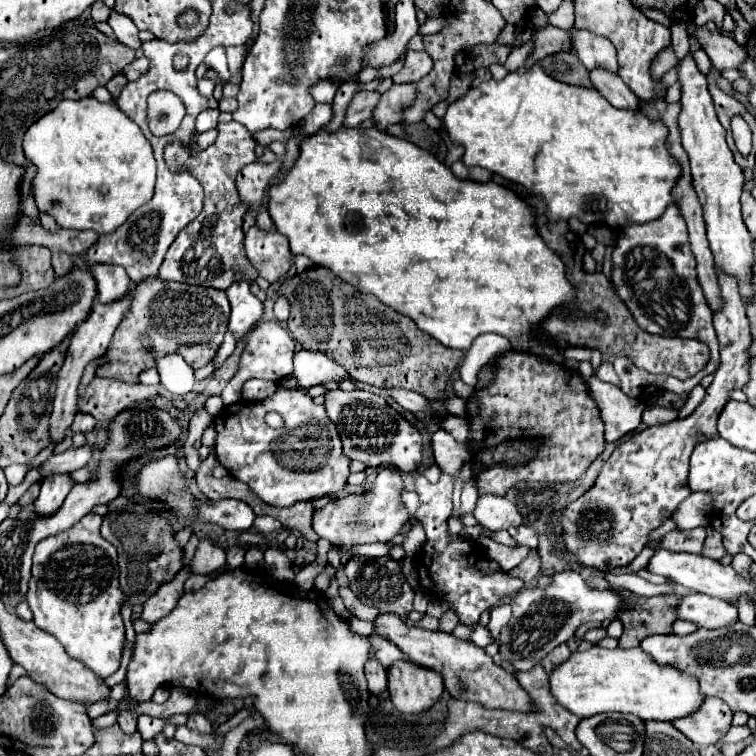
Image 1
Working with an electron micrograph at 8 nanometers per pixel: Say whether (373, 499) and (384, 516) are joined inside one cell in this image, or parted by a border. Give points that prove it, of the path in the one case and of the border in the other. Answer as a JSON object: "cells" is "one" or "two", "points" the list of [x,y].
{"cells":"one","points":[[373,511]]}

